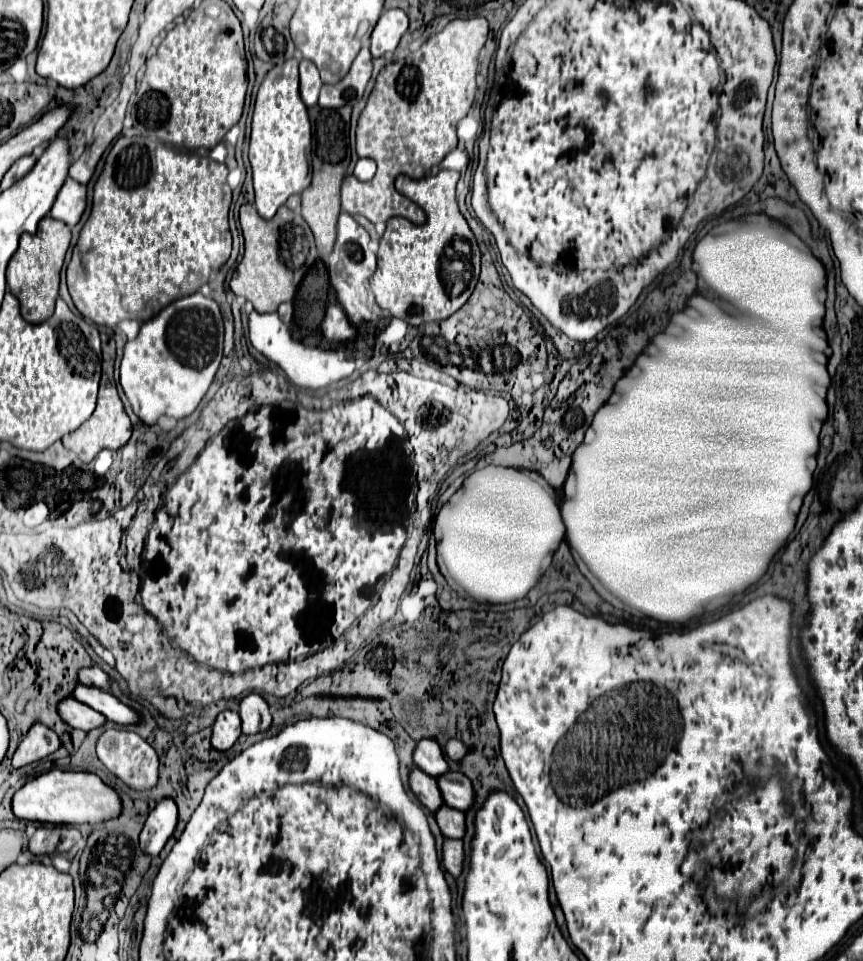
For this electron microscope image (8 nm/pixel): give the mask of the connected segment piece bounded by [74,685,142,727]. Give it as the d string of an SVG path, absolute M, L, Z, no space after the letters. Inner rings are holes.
M76 685L76 691L74 691L74 699L90 705L92 709L96 709L98 713L106 715L110 721L126 727L126 725L138 725L142 723L142 715L124 705L118 697L114 697L112 693L102 693L100 689L96 687L84 687L84 685Z

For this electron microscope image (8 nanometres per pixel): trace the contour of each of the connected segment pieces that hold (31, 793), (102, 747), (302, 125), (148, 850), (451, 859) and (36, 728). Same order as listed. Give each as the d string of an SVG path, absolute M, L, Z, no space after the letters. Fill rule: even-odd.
M52 769L26 783L16 791L12 799L12 811L18 819L56 823L56 825L78 825L78 823L100 823L120 815L120 797L114 789L102 783L94 773L76 773Z
M108 729L98 739L96 753L98 753L98 759L106 765L106 769L110 773L114 773L130 789L134 789L134 791L148 791L148 789L154 789L158 785L158 769L160 769L158 753L140 735L136 735L132 731Z
M288 59L282 65L276 65L264 77L252 117L252 135L250 135L250 165L254 173L254 191L256 191L256 209L264 219L272 219L280 205L294 193L302 193L308 187L308 157L306 149L310 147L310 121L306 107L298 91L298 61Z
M172 799L160 801L144 823L144 829L140 833L140 849L146 855L156 857L164 849L166 841L172 837L176 821L178 821L178 815Z
M444 839L444 845L442 845L442 863L444 863L444 869L458 877L460 871L462 871L462 861L464 861L464 847L462 847L462 841L460 839Z
M36 721L30 727L30 731L26 733L26 737L22 739L22 743L18 745L18 749L12 757L12 765L24 767L28 763L40 761L46 755L54 753L58 747L60 747L60 737L50 727Z

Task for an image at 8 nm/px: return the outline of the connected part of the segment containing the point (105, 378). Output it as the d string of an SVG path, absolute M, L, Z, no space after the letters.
M102 335L102 379L100 379L96 411L92 413L92 419L80 425L80 429L68 433L62 437L62 443L66 449L74 451L84 463L90 463L102 449L120 449L128 443L132 435L132 425L130 419L124 411L124 405L118 397L116 383L114 383L114 357L116 357L116 343L110 335Z

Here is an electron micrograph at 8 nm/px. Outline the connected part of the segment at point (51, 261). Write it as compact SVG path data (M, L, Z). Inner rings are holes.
M46 215L38 223L38 231L34 235L24 233L20 237L20 247L12 255L8 263L8 287L12 295L20 301L20 313L28 323L42 323L46 321L52 311L58 297L58 283L60 283L60 269L66 257L70 245L70 227L66 223L60 223Z

